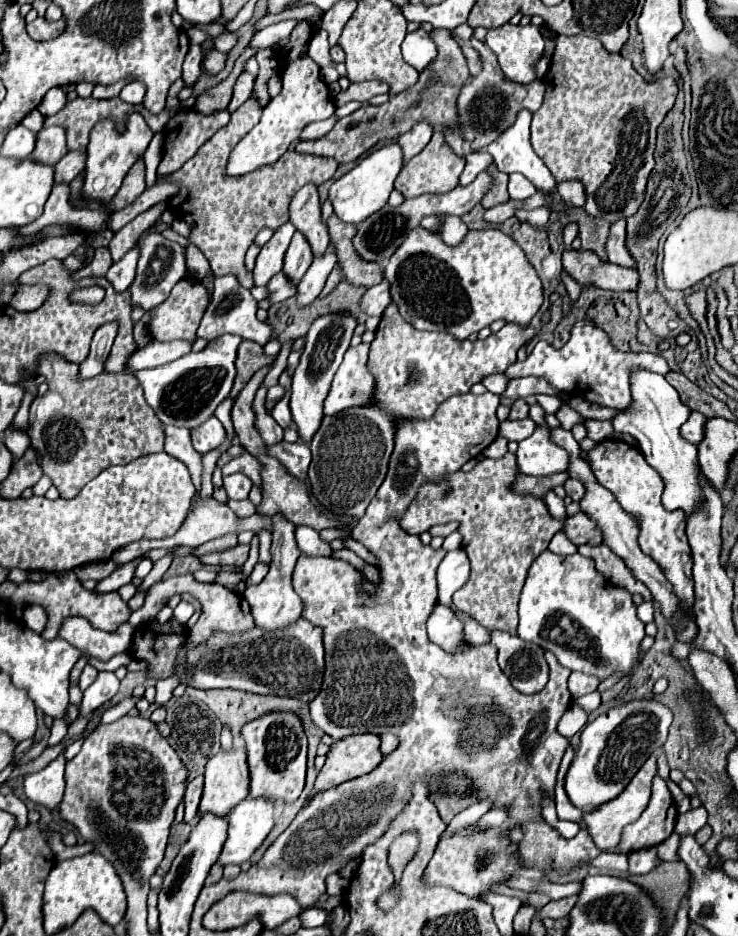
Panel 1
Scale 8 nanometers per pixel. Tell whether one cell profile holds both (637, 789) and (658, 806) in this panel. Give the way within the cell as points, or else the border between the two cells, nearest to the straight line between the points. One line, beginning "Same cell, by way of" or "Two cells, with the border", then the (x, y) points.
Two cells, with the border (621, 853), (619, 845), (622, 830), (627, 825), (637, 821), (641, 813), (645, 811), (651, 798), (652, 781), (658, 776)

